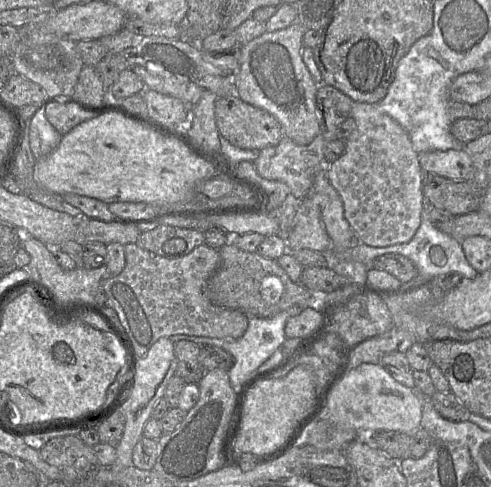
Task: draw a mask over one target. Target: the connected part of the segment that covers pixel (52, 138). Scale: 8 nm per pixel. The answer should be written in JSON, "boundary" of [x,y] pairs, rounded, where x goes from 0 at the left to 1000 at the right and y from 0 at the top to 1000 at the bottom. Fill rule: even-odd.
{"boundary":[[[92,216],[81,220],[57,246],[55,265],[63,312],[71,329],[104,314],[126,283],[126,277],[96,246]]]}

